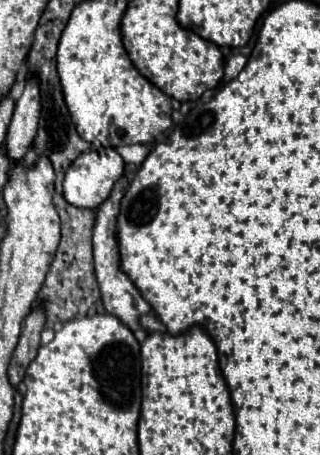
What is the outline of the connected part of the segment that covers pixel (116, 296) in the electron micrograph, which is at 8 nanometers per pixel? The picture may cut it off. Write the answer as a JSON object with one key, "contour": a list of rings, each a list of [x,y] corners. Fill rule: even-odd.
{"contour":[[[122,177],[112,195],[108,197],[108,201],[98,209],[98,217],[96,217],[96,225],[94,225],[94,263],[96,263],[96,277],[100,283],[100,291],[102,291],[102,305],[110,315],[116,315],[120,321],[124,321],[132,331],[140,327],[138,319],[142,313],[152,311],[148,307],[148,301],[140,295],[140,291],[136,291],[136,285],[128,279],[128,275],[124,275],[124,271],[120,271],[120,249],[118,249],[118,239],[116,239],[116,215],[120,213],[120,199],[122,199],[122,187],[124,187],[126,177]]]}

